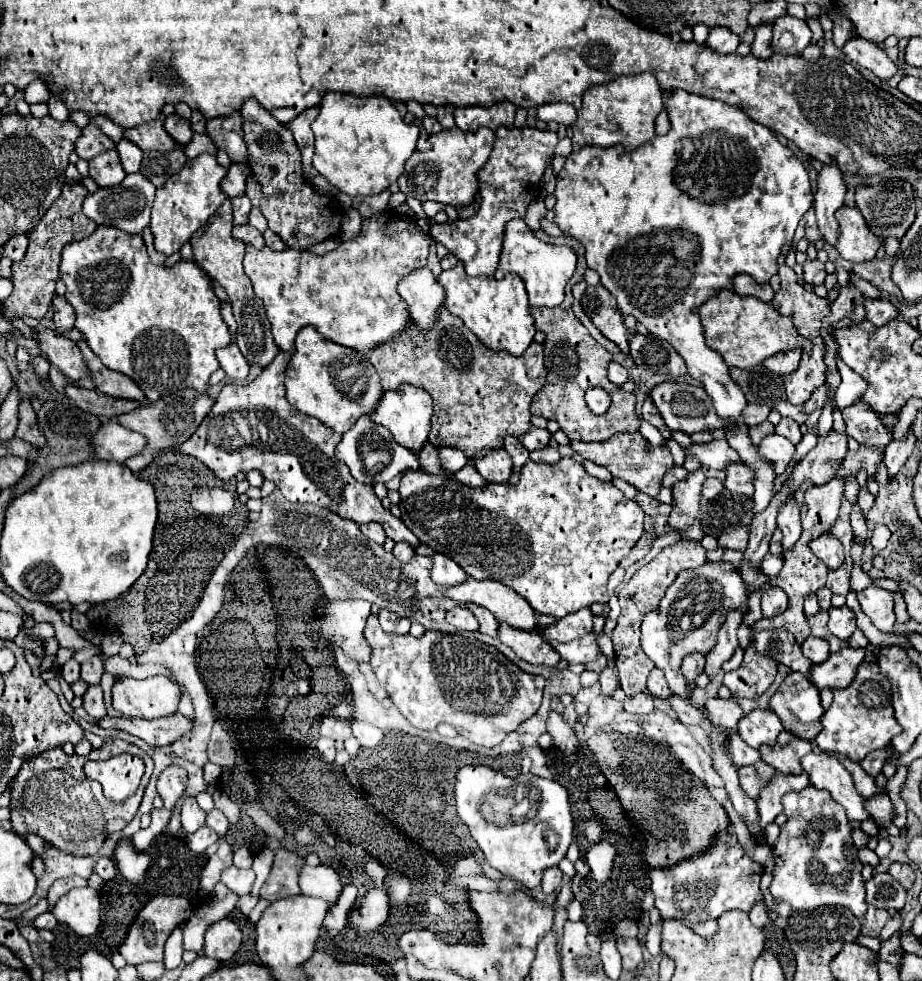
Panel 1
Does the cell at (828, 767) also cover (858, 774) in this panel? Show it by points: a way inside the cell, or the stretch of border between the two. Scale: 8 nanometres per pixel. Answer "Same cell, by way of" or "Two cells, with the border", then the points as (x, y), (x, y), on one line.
Two cells, with the border (824, 752), (826, 756), (836, 758), (850, 772), (854, 779), (856, 790), (867, 799)

